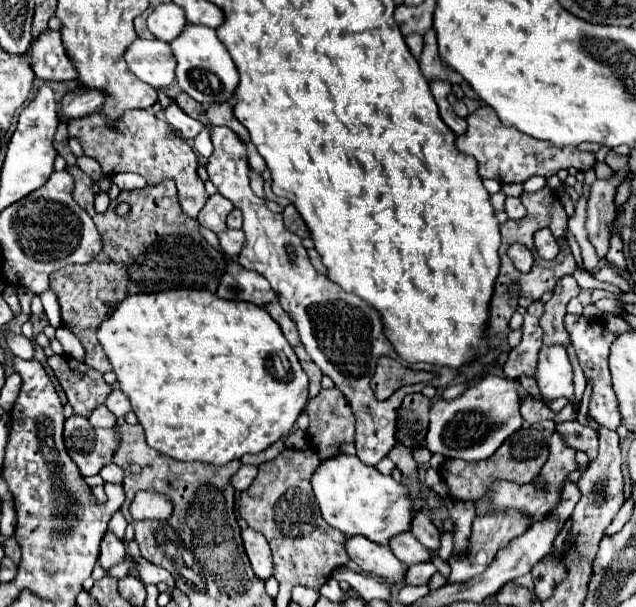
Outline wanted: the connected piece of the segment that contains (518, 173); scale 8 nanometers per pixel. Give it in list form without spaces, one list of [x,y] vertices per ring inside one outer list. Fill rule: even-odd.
[[[489,105],[479,107],[467,117],[467,131],[455,139],[455,145],[461,153],[475,157],[481,177],[491,177],[499,183],[525,183],[533,175],[551,177],[569,167],[589,171],[595,165],[595,153],[591,151],[579,151],[577,147],[555,147],[547,141],[537,141],[535,137],[503,127]]]

